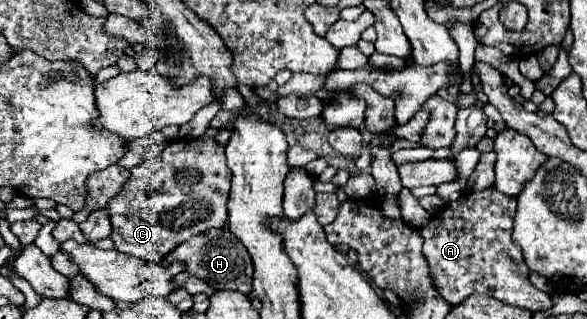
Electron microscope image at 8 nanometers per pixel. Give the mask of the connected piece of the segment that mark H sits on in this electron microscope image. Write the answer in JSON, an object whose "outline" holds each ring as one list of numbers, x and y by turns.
{"outline":[[215,228,215,230,207,230,207,234,189,238,171,254,167,254,167,258,163,258,161,264,171,264,171,262,183,262,191,276,207,282,217,290,237,290,241,294,251,292,251,278,253,278,251,254,243,246,243,242,239,242,239,238,231,234,229,228]]}

